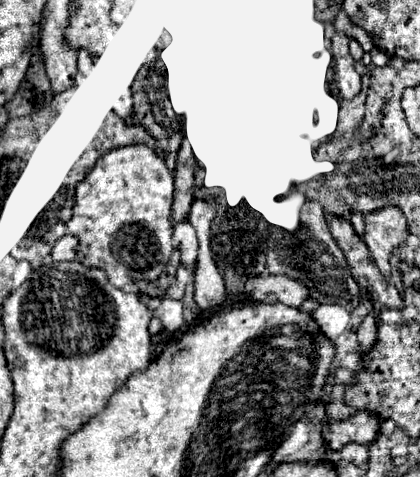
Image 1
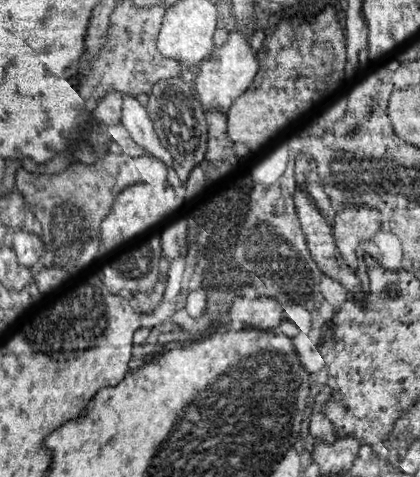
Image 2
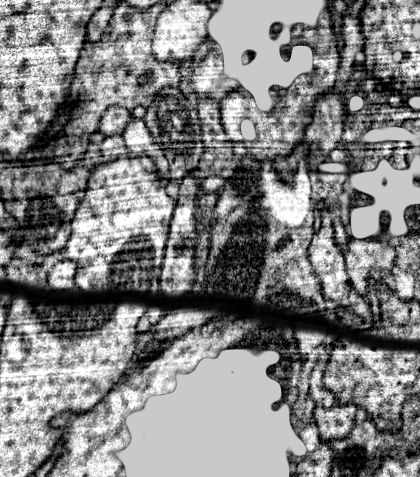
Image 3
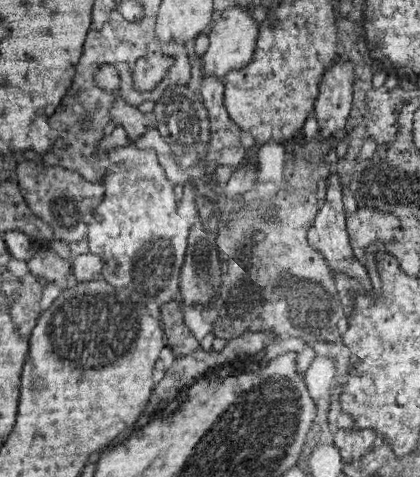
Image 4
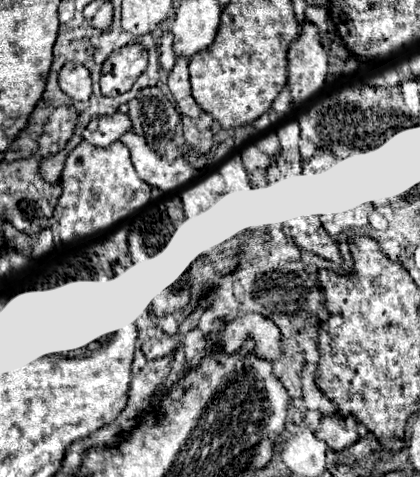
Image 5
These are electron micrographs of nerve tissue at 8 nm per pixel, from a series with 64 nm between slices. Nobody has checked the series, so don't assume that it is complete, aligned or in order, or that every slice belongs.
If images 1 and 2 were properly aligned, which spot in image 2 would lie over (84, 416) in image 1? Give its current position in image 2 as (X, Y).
(62, 418)

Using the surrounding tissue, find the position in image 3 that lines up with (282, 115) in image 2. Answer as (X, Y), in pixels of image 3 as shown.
(272, 119)

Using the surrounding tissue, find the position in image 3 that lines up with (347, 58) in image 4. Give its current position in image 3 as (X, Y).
(345, 70)

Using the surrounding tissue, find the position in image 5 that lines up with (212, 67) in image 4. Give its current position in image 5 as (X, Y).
(176, 60)

